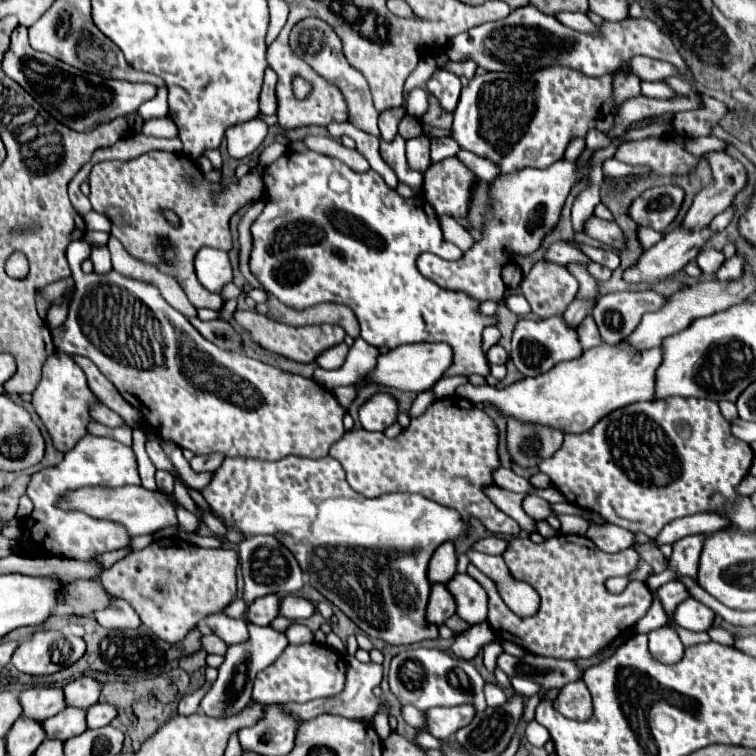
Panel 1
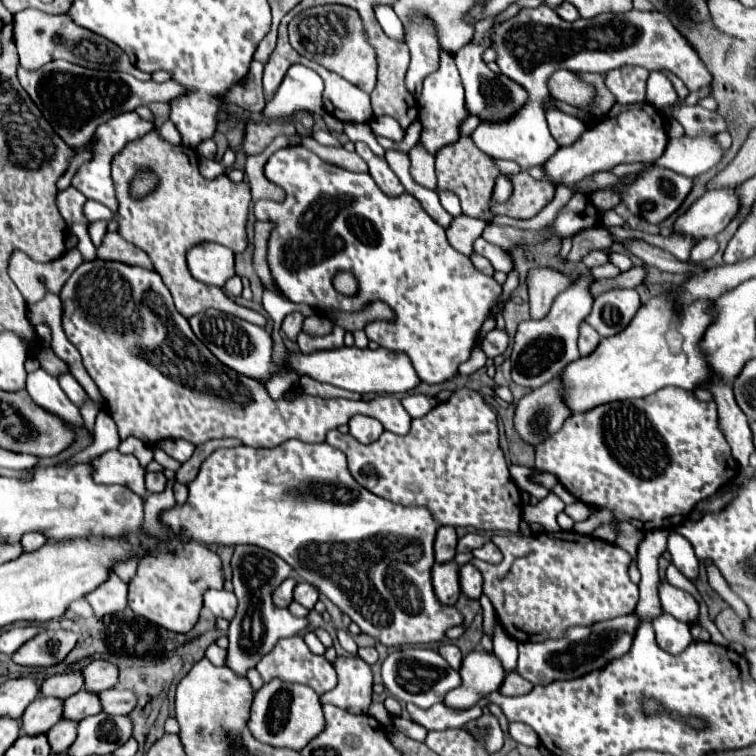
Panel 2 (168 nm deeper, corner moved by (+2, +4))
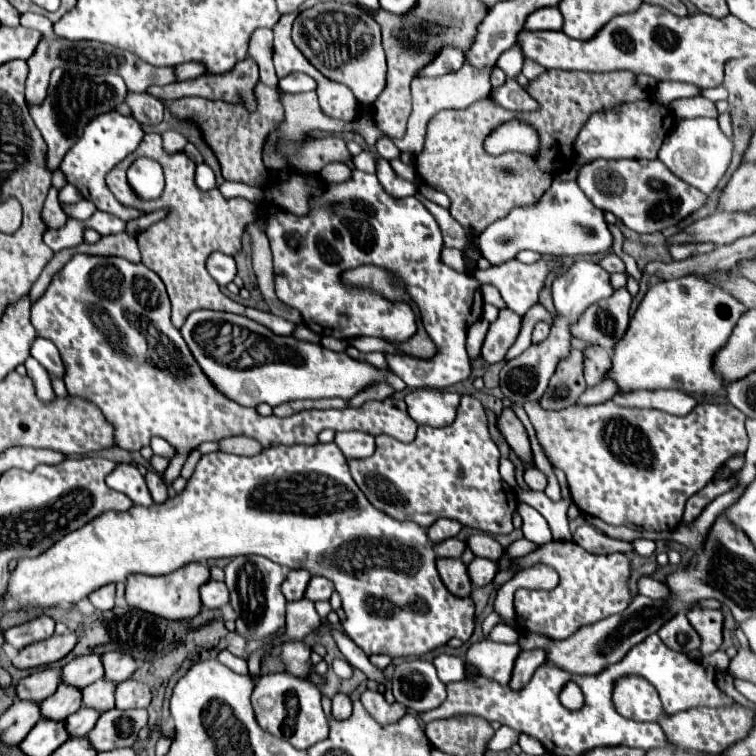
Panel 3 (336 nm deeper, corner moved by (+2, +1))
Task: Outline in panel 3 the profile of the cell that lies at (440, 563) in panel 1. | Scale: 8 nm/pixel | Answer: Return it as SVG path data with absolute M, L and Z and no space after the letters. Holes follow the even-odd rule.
M439 518L439 520L435 520L435 524L429 526L427 536L429 536L429 540L435 544L435 542L443 542L443 540L447 540L447 538L457 536L461 528L463 528L463 524L459 524L457 520Z

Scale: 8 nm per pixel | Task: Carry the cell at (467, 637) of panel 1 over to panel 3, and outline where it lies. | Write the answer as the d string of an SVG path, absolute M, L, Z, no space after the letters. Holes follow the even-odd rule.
M441 654L433 660L433 664L435 664L437 676L439 676L439 680L443 680L443 684L457 682L457 680L465 678L465 664L463 664L461 658Z

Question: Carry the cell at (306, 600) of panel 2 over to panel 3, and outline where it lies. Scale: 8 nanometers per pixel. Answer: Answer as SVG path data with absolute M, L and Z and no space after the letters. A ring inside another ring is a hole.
M313 576L311 582L309 582L309 588L307 588L307 592L305 592L305 598L313 600L313 602L317 602L317 600L329 600L331 594L333 594L333 590L335 590L335 588L331 586L331 582L329 582L327 578L323 578L323 576Z

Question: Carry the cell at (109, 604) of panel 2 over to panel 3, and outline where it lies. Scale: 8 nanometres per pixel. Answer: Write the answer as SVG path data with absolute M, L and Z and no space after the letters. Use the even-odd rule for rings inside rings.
M115 584L97 588L95 592L91 592L89 600L97 610L111 610L115 606Z

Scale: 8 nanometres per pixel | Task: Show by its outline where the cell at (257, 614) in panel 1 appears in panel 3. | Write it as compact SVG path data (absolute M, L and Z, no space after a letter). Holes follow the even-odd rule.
M299 568L299 570L291 570L289 576L285 578L283 586L281 586L281 592L283 596L291 602L291 600L301 600L305 590L307 590L307 584L311 580L311 574L305 570L305 568Z

